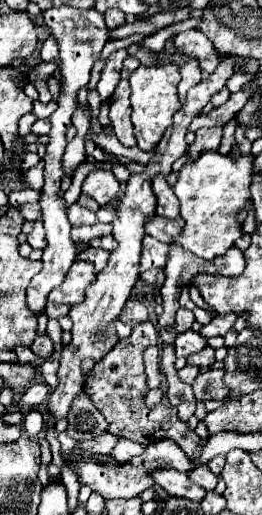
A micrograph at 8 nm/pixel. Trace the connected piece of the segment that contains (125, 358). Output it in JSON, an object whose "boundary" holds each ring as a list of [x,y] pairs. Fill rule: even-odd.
{"boundary":[[[145,321],[133,327],[133,333],[127,339],[121,339],[99,363],[95,363],[91,375],[87,377],[85,391],[89,399],[93,401],[93,405],[105,415],[105,421],[109,423],[107,425],[109,433],[131,439],[145,447],[153,441],[171,439],[193,461],[197,459],[201,439],[197,437],[195,431],[189,431],[185,421],[177,417],[177,409],[162,403],[152,407],[145,404],[145,395],[149,393],[149,387],[147,387],[147,377],[145,377],[145,367],[143,367],[143,351],[151,345],[157,345],[157,331],[153,323]]]}

